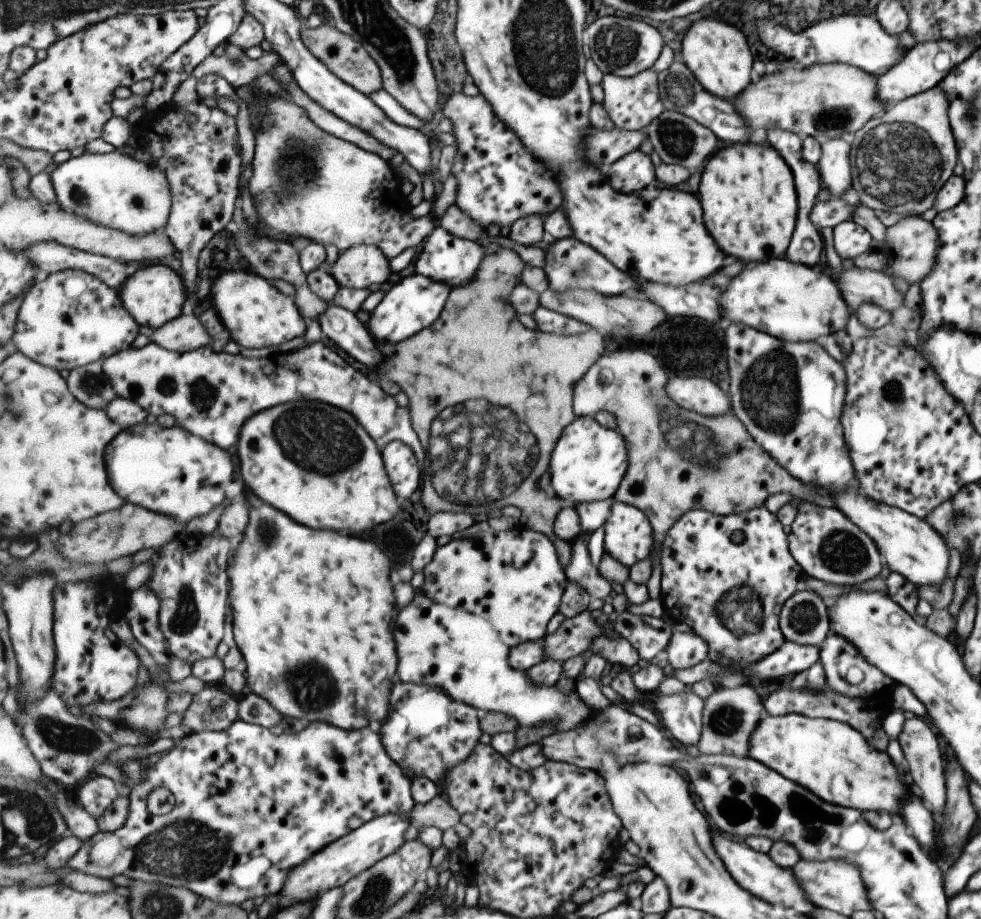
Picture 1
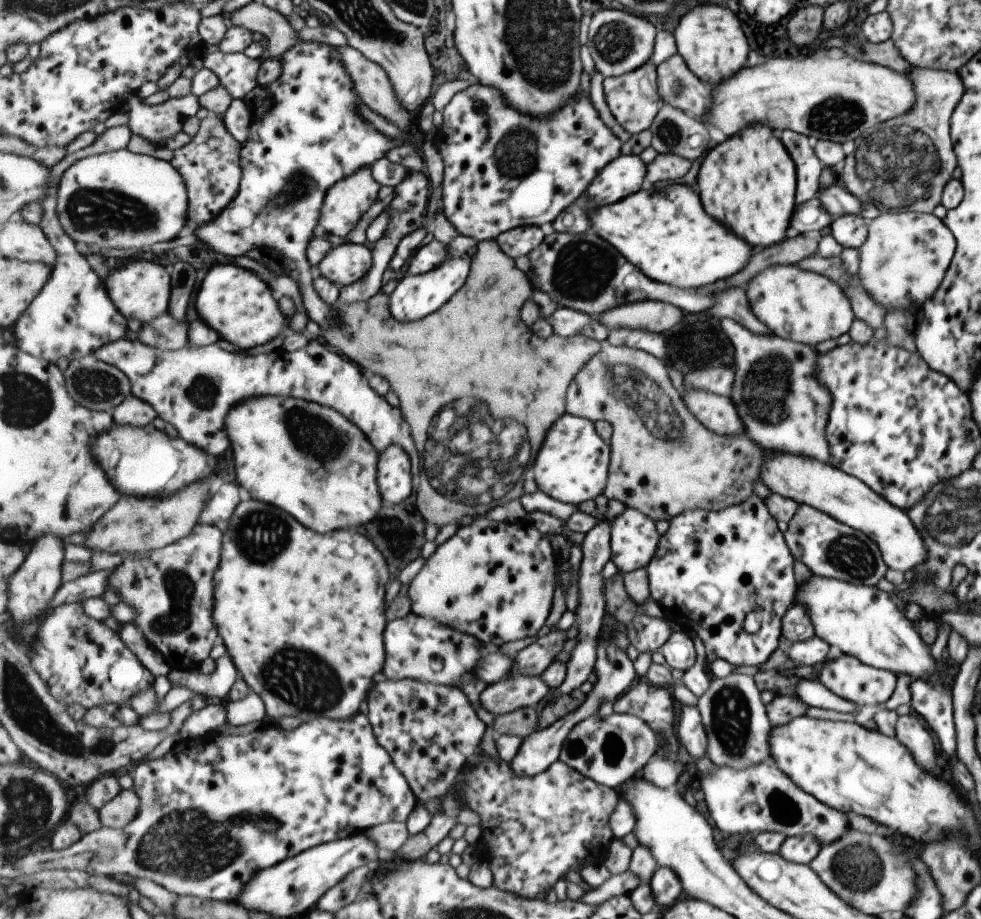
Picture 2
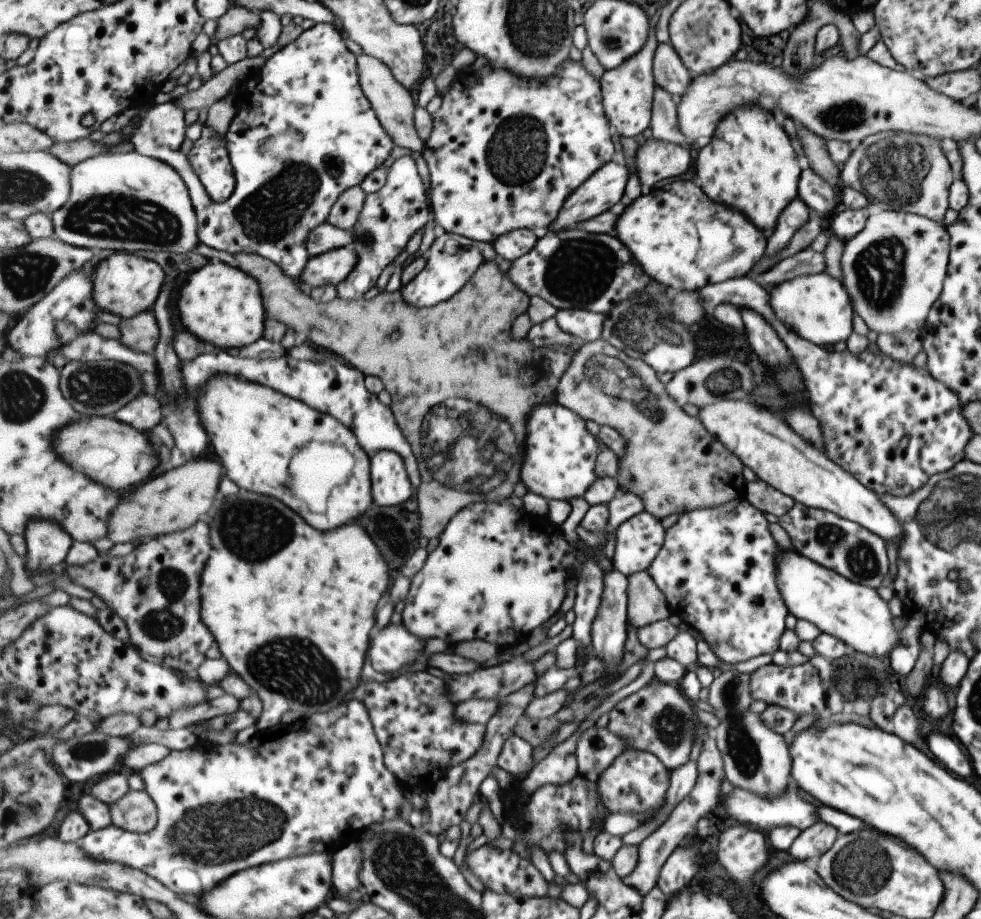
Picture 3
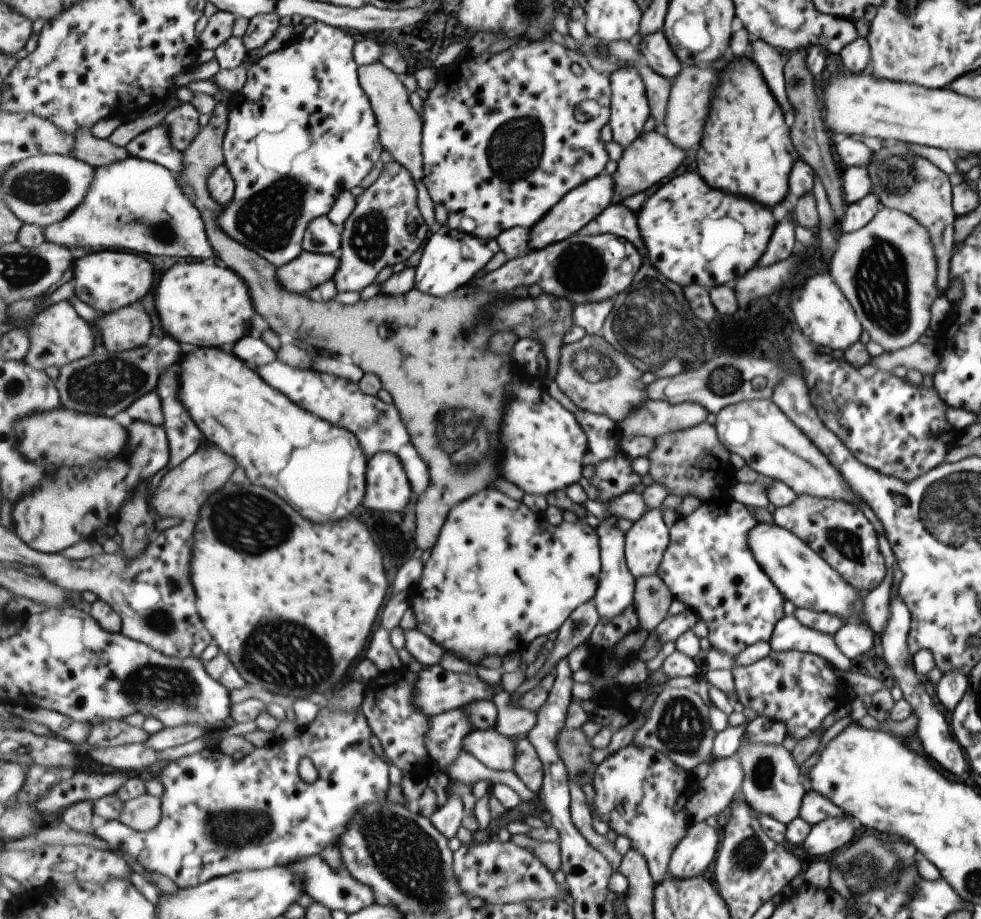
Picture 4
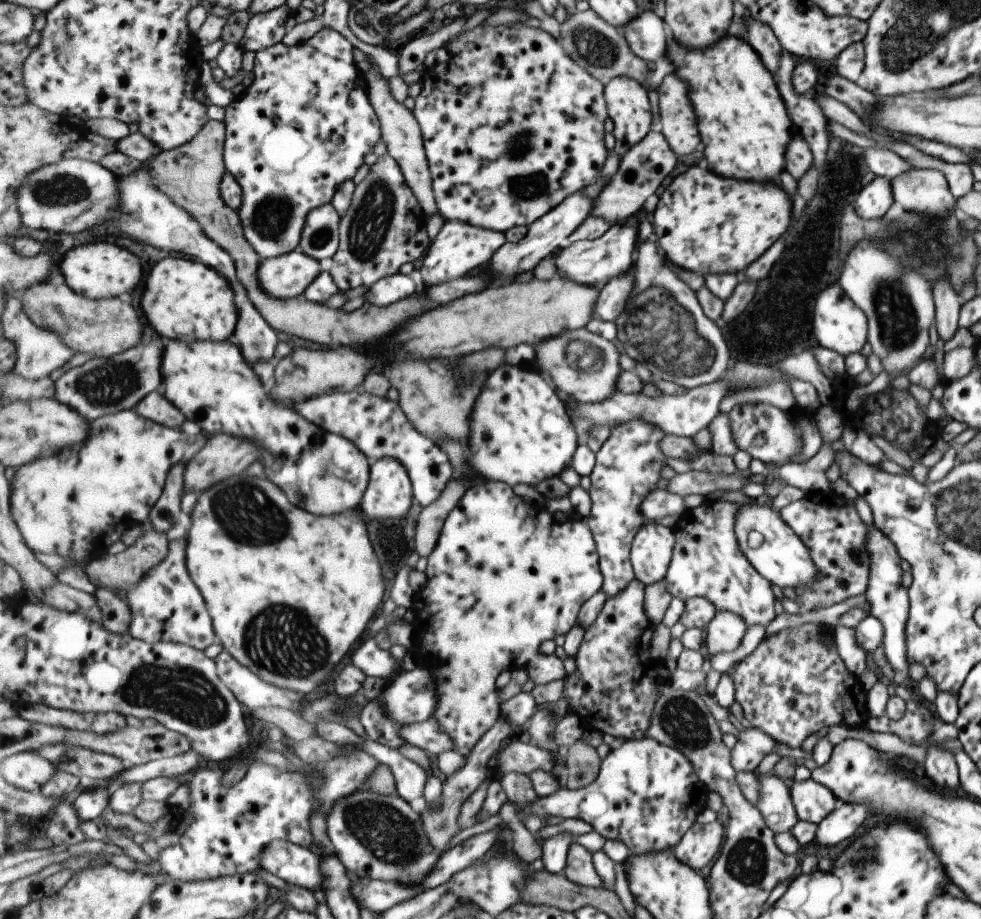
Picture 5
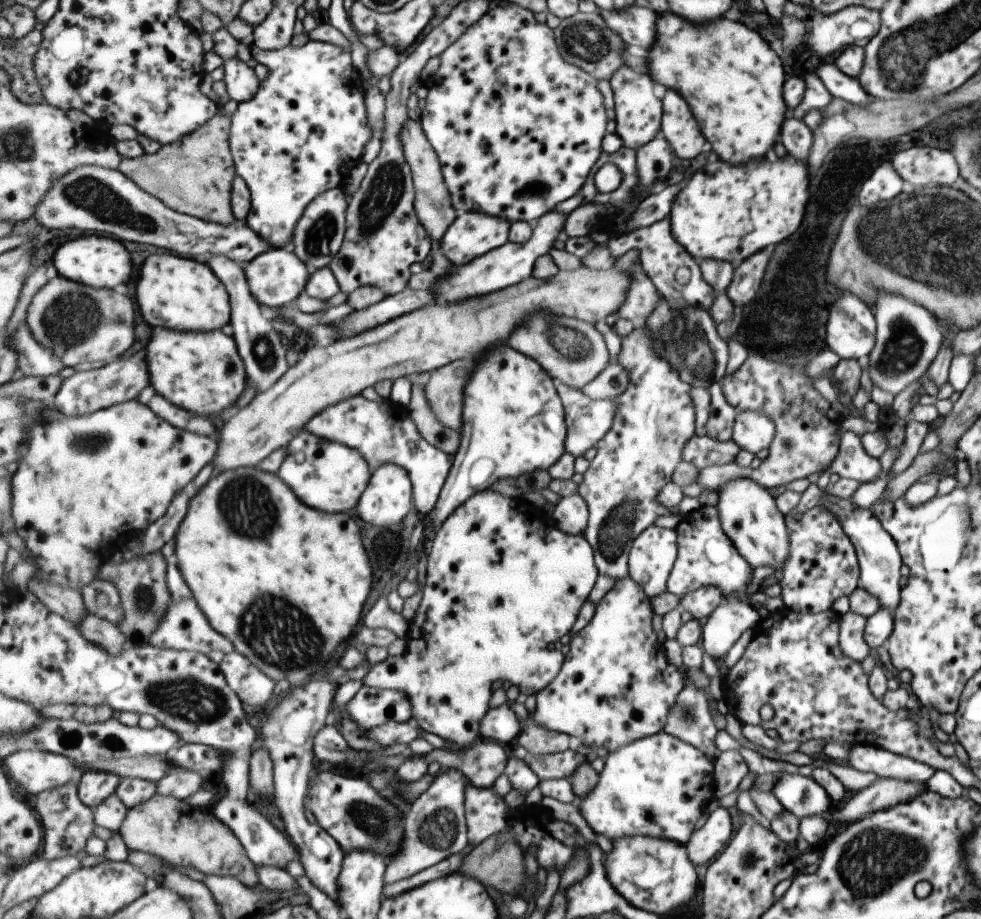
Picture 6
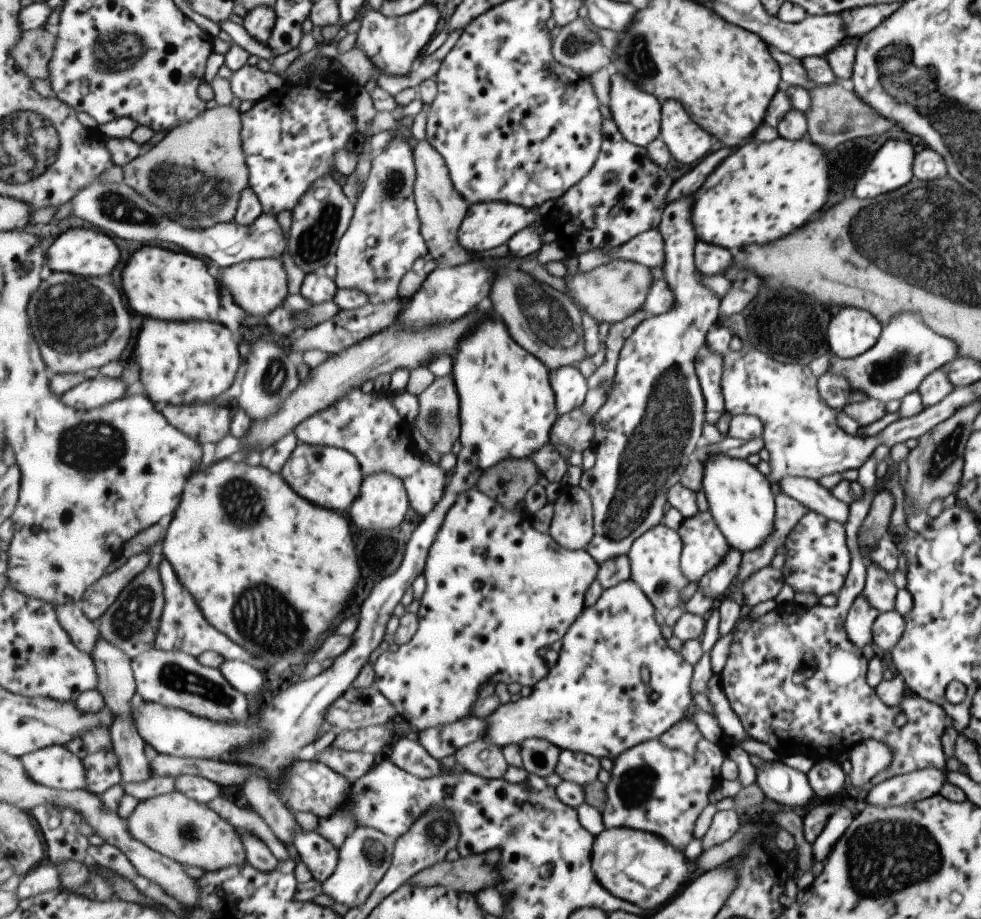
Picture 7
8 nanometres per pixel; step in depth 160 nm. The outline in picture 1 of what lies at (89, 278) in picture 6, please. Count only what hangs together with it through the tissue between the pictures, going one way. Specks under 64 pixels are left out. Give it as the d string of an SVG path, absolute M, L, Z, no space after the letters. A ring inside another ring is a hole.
M152 264L147 267L135 270L129 278L122 284L121 290L123 304L134 316L134 319L143 326L155 330L162 327L170 320L182 314L186 304L187 294L183 286L183 278L177 271L171 270L163 264Z

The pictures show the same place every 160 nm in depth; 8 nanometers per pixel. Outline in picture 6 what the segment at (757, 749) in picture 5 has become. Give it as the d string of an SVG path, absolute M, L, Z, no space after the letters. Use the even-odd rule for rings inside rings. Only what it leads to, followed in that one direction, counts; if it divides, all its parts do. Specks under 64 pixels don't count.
M737 750L720 753L715 760L715 764L717 799L735 792L735 790L741 786L743 778L751 772L751 768L747 766L745 758L743 758L743 756L741 756L741 752L738 752Z

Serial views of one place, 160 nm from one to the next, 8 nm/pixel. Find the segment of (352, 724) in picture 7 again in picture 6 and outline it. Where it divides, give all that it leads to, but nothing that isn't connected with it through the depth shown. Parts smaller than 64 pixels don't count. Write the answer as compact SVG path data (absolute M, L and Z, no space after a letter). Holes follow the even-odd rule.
M364 685L346 705L351 718L365 730L388 723L405 723L415 716L413 700L407 692L384 690Z

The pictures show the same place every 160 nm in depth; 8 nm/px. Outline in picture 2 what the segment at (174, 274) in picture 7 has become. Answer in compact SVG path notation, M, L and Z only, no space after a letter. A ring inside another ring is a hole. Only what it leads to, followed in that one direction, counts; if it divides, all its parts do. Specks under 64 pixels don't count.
M217 264L215 268L211 268L196 298L195 308L199 316L205 316L205 322L213 326L213 330L217 330L225 340L233 342L244 351L263 346L281 332L285 334L290 328L291 318L287 322L277 300L273 298L271 288L253 270L233 264Z

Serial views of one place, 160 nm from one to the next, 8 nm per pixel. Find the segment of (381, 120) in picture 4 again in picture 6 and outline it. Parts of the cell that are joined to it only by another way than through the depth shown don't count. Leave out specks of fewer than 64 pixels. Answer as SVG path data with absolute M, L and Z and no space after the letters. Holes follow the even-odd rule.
M409 118L405 122L403 132L401 132L401 141L403 142L403 152L406 153L407 164L411 166L412 176L414 177L416 212L419 220L427 228L431 239L440 242L443 236L447 235L447 230L451 228L451 224L458 220L459 213L455 210L453 202L451 202L451 192L445 184L438 153L427 139L419 120L415 121Z

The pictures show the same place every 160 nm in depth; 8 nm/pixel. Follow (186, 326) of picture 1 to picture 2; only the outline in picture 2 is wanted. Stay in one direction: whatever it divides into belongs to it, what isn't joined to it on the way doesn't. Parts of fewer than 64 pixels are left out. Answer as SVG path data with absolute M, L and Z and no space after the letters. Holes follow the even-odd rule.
M170 314L161 315L150 323L142 323L137 334L143 344L164 351L174 351L189 344L187 328Z

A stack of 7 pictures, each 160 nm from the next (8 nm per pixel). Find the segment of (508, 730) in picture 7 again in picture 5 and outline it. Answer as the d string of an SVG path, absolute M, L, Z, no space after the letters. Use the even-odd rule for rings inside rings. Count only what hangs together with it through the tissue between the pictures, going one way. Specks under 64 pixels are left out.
M636 579L619 596L608 598L603 611L583 636L575 658L576 671L566 676L562 698L569 700L569 710L578 713L583 723L589 722L591 729L596 729L602 735L609 734L626 741L647 737L651 716L654 716L655 706L667 686L667 683L660 683L659 680L665 666L663 660L651 658L653 628L646 612L646 585Z

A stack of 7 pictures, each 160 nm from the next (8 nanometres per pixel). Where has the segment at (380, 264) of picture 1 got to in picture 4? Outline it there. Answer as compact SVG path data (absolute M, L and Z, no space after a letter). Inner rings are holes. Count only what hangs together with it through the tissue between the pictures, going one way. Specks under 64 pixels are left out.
M303 252L293 263L279 269L278 278L289 292L306 294L334 280L340 258L329 254Z

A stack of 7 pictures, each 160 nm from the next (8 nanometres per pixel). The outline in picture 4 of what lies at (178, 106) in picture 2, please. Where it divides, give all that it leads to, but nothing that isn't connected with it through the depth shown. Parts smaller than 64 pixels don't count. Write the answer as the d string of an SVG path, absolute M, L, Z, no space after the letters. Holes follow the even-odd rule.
M315 21L302 32L300 37L294 39L280 50L268 54L258 62L251 64L248 67L249 79L243 91L233 93L232 99L228 102L231 112L230 123L224 140L224 164L230 169L231 175L234 177L236 196L231 204L223 208L221 216L217 218L217 224L233 240L237 240L239 244L246 245L248 249L253 249L254 252L277 266L277 269L286 267L287 264L293 263L299 256L302 256L303 252L306 251L302 243L306 237L307 228L310 227L310 222L321 216L328 216L343 192L347 189L353 190L353 188L359 187L363 182L363 178L379 162L381 152L385 150L380 140L378 117L375 115L371 102L369 102L370 97L361 88L362 84L359 78L361 68L354 58L357 39L358 35L353 31ZM168 121L143 131L127 144L130 157L158 163L170 169L177 177L185 172L185 152L181 152L169 138Z

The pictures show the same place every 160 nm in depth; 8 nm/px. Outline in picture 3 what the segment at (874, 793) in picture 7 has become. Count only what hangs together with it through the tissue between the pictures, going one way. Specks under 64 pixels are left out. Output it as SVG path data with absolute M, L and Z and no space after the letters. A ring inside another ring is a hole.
M815 821L810 827L798 834L787 852L796 861L804 861L811 856L820 857L831 848L837 834L839 833L832 826L821 821Z

